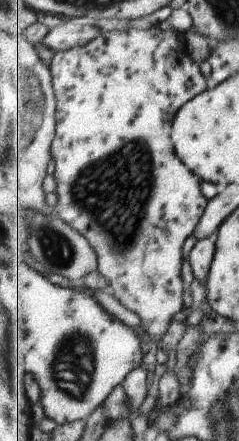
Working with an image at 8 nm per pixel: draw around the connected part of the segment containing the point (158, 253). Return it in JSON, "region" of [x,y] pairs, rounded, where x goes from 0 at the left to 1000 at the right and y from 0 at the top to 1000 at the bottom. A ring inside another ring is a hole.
{"region":[[[649,57],[611,68],[540,63],[510,70],[452,70],[339,107],[213,122],[197,127],[197,134],[218,161],[226,204],[243,220],[243,288],[218,324],[213,390],[213,413],[226,417],[230,478],[372,544],[381,560],[397,562],[410,578],[418,621],[448,628],[460,649],[481,655],[490,678],[531,701],[548,701],[598,719],[607,751],[661,776],[661,766],[699,755],[707,732],[732,719],[732,710],[749,710],[766,701],[766,660],[782,651],[762,621],[766,551],[782,546],[791,533],[816,528],[849,485],[862,483],[870,463],[870,451],[845,431],[845,406],[732,342],[715,288],[749,249],[799,224],[879,200],[866,193],[866,175],[841,166],[833,145],[816,143],[799,134],[799,125],[782,120],[762,77],[690,57]]]}

